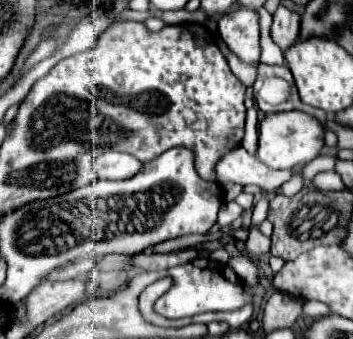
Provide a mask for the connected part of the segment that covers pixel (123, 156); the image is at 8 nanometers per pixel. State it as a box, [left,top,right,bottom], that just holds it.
[96,149,142,179]

